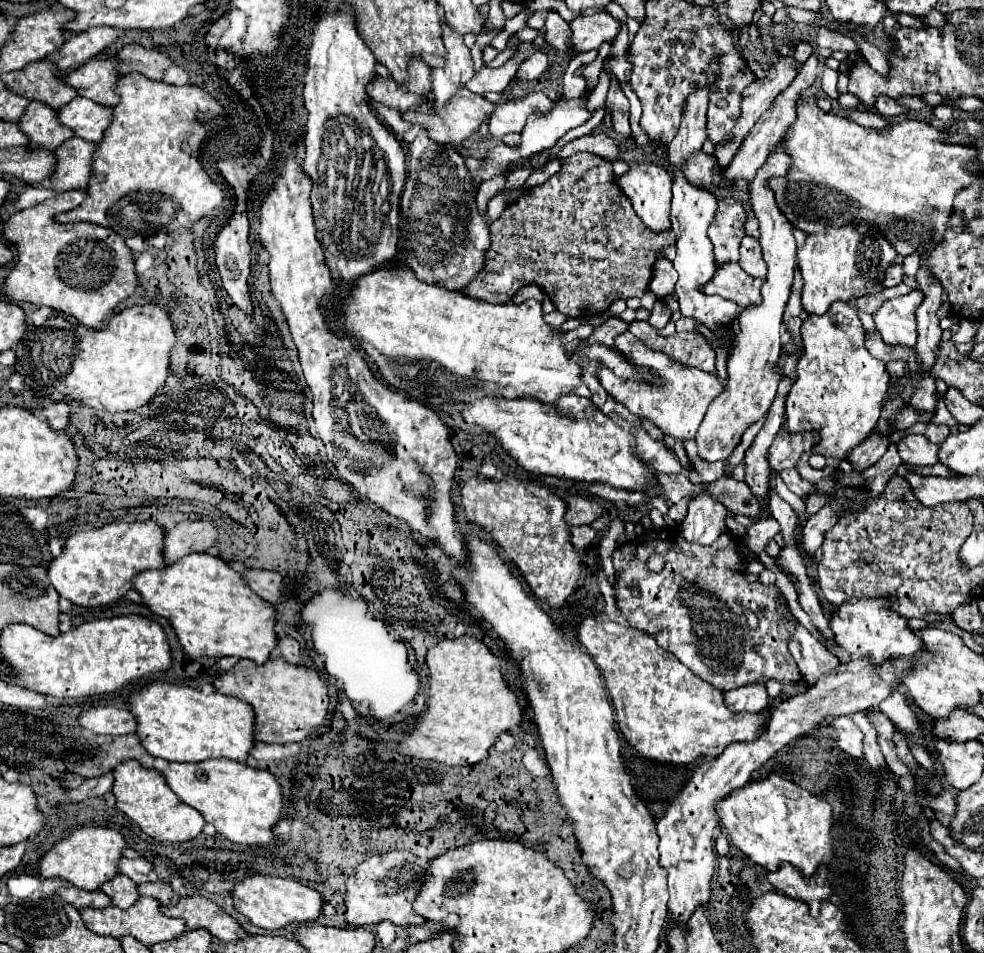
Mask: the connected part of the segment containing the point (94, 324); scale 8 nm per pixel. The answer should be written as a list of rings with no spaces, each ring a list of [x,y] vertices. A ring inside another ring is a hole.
[[[65,191],[57,193],[51,199],[31,207],[23,209],[19,213],[13,213],[3,223],[3,239],[15,247],[17,245],[17,263],[11,269],[11,273],[5,279],[3,293],[9,301],[19,303],[33,303],[35,307],[51,307],[57,311],[63,311],[67,315],[73,315],[81,325],[91,329],[101,329],[105,325],[105,317],[113,311],[115,305],[125,301],[135,289],[137,289],[137,275],[133,267],[133,253],[125,245],[125,239],[117,235],[111,229],[97,227],[93,223],[73,223],[73,225],[61,225],[53,221],[55,213],[75,209],[85,199],[83,191]]]

